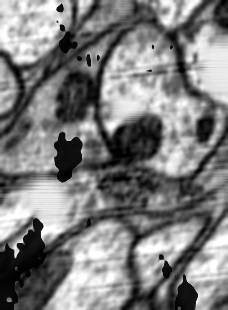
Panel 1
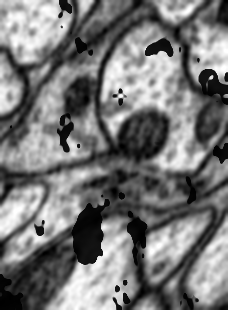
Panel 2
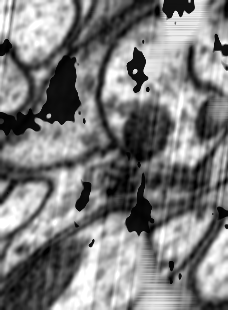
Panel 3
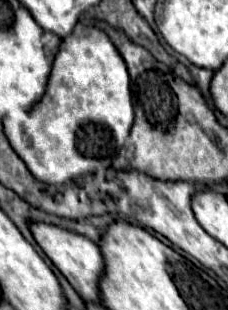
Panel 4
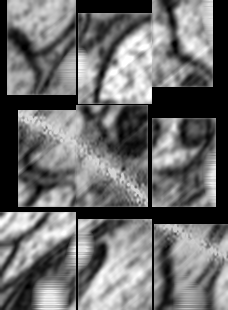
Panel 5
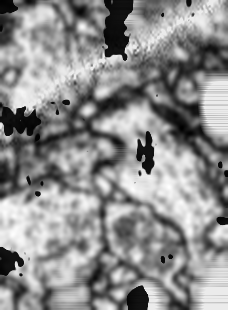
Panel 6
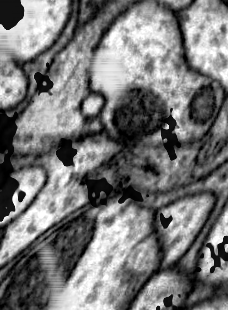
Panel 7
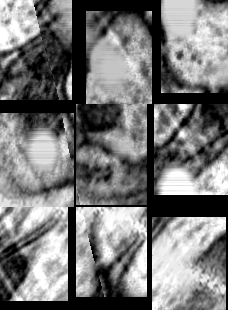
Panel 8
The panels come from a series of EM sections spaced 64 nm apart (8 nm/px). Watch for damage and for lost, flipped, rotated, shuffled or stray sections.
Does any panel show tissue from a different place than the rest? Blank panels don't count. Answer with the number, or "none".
6

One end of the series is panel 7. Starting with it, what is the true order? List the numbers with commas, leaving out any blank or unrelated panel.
7, 5, 3, 2, 1, 4, 8

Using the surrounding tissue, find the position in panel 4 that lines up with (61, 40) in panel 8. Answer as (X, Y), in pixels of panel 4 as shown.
(141, 75)

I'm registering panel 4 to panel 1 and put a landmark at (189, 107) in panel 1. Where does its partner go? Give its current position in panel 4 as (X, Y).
(38, 107)

